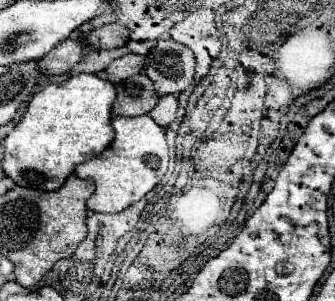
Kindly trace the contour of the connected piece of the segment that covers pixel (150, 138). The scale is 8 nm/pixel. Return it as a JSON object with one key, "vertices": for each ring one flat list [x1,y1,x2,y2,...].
{"vertices":[[148,115,140,117,114,117,114,141,100,155,80,163,76,175,80,179,92,179,96,189,88,199,88,209,98,213,118,213,132,203,140,201,152,191,168,169,168,143,164,129]]}

